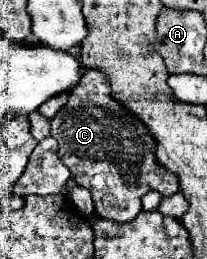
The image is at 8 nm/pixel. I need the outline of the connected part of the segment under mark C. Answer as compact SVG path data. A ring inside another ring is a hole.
M99 70L83 72L81 84L77 84L73 92L69 92L69 102L57 112L57 116L53 116L51 136L59 142L61 162L71 170L71 176L77 180L79 186L91 190L95 200L95 212L99 218L107 218L113 222L129 222L141 212L141 198L149 190L159 190L163 196L175 194L179 190L177 178L157 168L153 136L131 112L127 112L111 98L111 88Z

